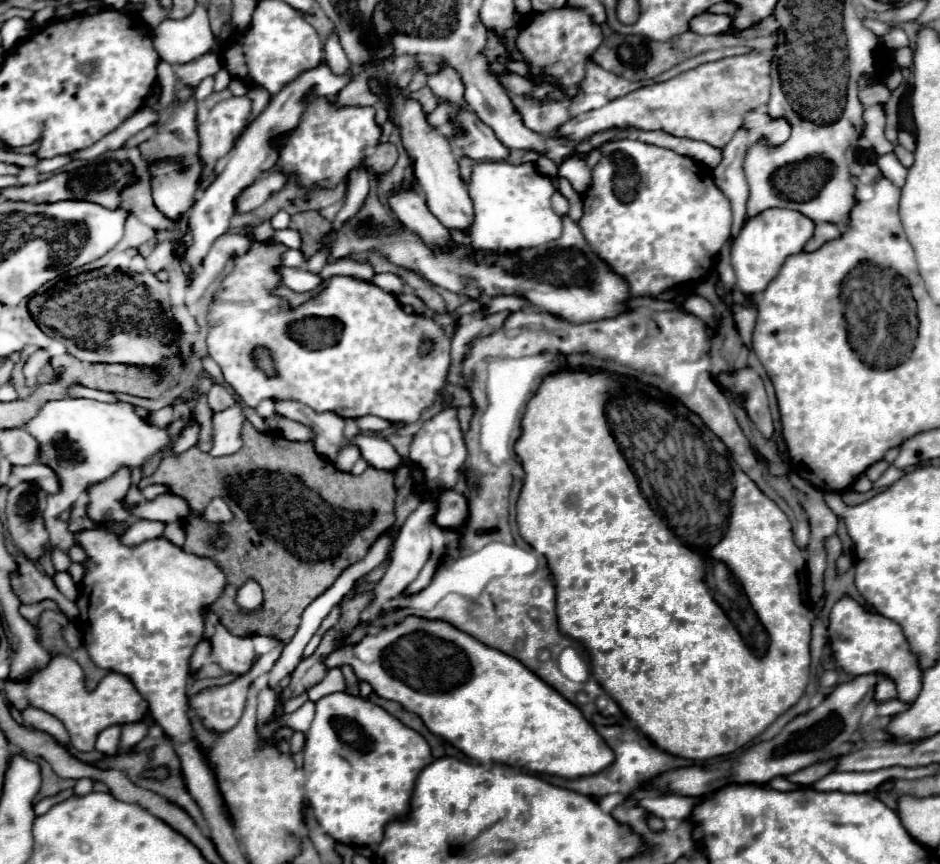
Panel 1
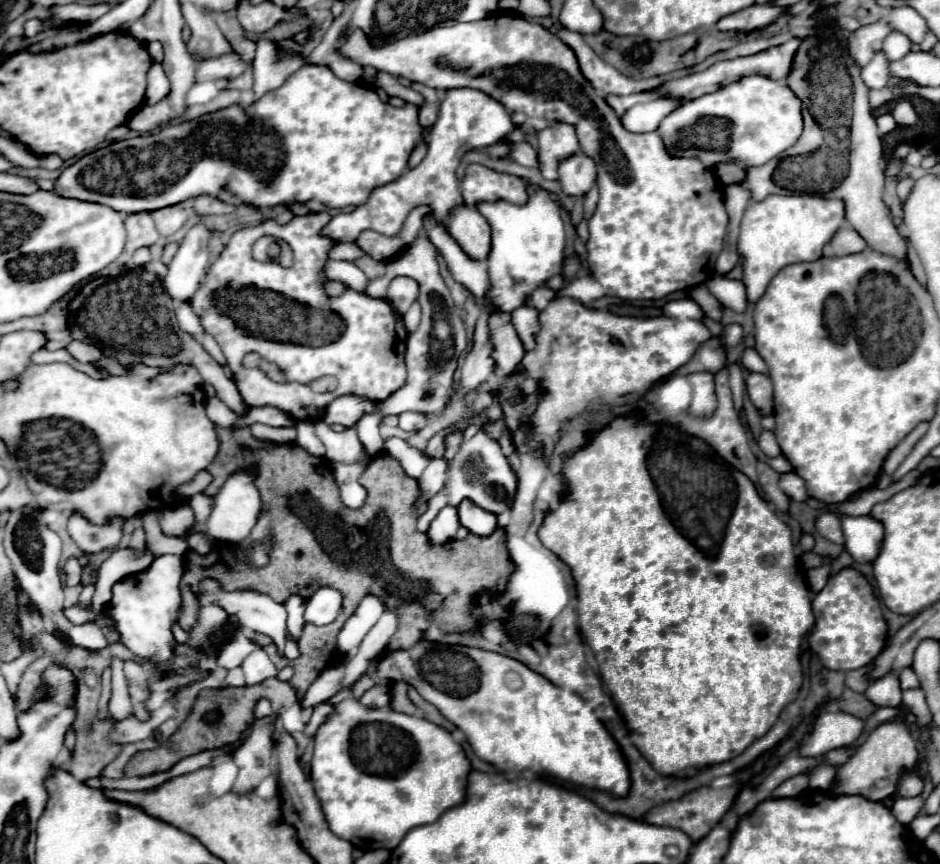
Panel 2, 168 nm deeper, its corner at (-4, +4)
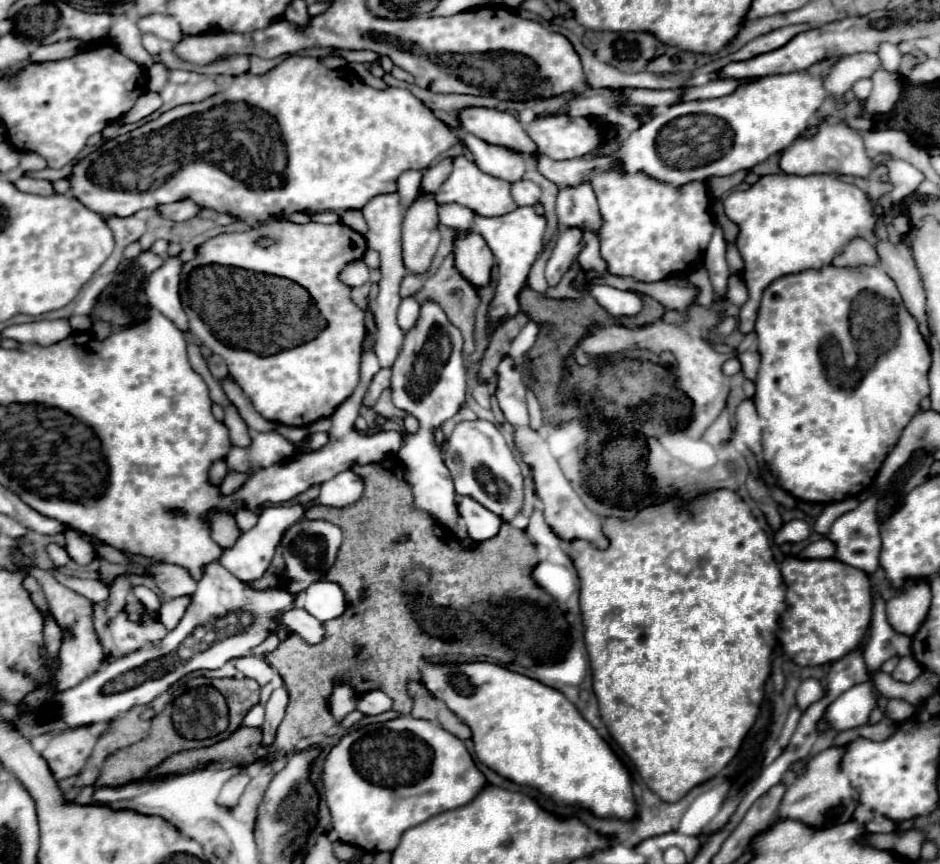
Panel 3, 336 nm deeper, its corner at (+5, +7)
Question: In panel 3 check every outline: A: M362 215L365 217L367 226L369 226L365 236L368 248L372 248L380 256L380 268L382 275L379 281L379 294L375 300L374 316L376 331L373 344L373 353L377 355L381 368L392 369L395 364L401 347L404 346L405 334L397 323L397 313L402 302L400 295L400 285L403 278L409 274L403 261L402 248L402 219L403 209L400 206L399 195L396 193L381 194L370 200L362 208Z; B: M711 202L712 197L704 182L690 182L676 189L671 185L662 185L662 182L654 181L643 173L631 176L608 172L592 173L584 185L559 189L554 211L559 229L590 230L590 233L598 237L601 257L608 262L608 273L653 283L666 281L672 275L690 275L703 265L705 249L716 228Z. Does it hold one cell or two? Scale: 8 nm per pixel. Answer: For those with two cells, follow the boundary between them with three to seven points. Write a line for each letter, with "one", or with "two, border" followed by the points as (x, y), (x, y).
A: one
B: two, border (588, 181), (597, 200), (600, 216), (603, 220), (599, 230), (599, 237)

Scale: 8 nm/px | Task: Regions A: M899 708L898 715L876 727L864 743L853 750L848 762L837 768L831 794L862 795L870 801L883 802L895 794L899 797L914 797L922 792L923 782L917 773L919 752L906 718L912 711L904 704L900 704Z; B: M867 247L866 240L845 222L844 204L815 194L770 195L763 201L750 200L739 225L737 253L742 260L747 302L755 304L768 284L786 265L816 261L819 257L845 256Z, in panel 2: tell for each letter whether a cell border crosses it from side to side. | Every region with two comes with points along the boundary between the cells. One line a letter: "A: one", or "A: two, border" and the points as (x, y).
A: two, border (916, 769), (906, 772), (897, 781), (897, 793)
B: two, border (844, 221), (823, 246), (823, 255)

